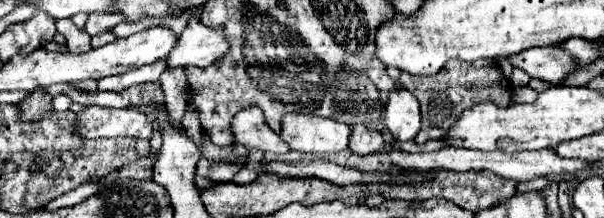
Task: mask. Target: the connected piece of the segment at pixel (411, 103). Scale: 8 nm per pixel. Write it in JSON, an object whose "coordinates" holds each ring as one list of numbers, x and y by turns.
{"coordinates":[[399,90,399,94,391,94,385,106,383,120,387,130,397,142,411,142,421,130,419,100,407,90]]}

